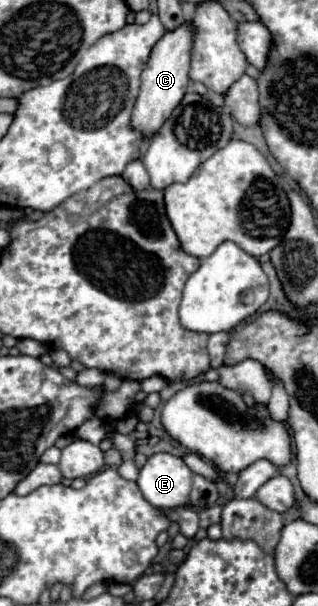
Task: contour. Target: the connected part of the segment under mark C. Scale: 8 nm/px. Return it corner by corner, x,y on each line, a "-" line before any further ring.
186,23
170,33
164,33
164,37
154,45
152,55
146,63
146,69
142,71
142,85
140,85
140,95
138,101
132,109
130,117
130,127
138,129
142,137
152,137
164,121
172,115
172,111
180,105
182,97
186,95
186,87
190,83
188,79
188,69
190,69
190,47
192,47
192,37
194,31

